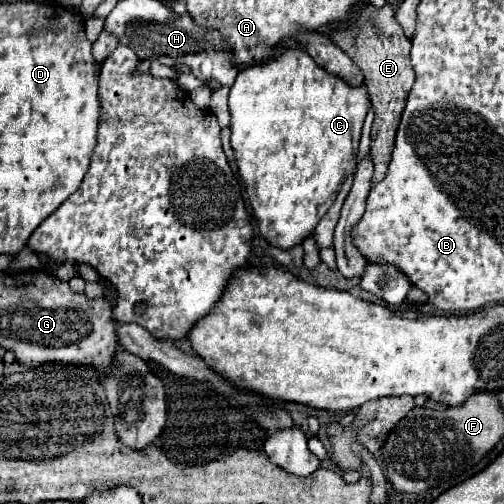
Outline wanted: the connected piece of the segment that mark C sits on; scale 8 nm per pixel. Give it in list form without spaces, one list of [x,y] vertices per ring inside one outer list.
[[[283,50],[281,56],[269,60],[269,62],[263,62],[263,64],[255,64],[255,66],[249,66],[245,70],[241,70],[238,73],[234,84],[230,88],[228,107],[231,114],[231,120],[229,128],[231,130],[231,148],[235,152],[235,162],[237,162],[237,168],[239,168],[239,176],[245,184],[245,190],[247,190],[247,196],[249,196],[249,206],[251,206],[251,212],[259,224],[259,232],[261,232],[261,238],[267,240],[269,246],[277,246],[277,248],[293,248],[297,244],[301,244],[305,238],[313,236],[315,232],[315,226],[319,224],[319,220],[325,216],[325,212],[329,210],[329,206],[335,202],[345,178],[355,170],[357,166],[357,142],[361,138],[361,128],[363,128],[363,120],[365,120],[365,114],[369,110],[369,96],[367,96],[367,88],[365,86],[359,86],[359,88],[349,88],[339,76],[331,76],[327,74],[323,68],[319,68],[311,56],[307,56],[303,50]]]

